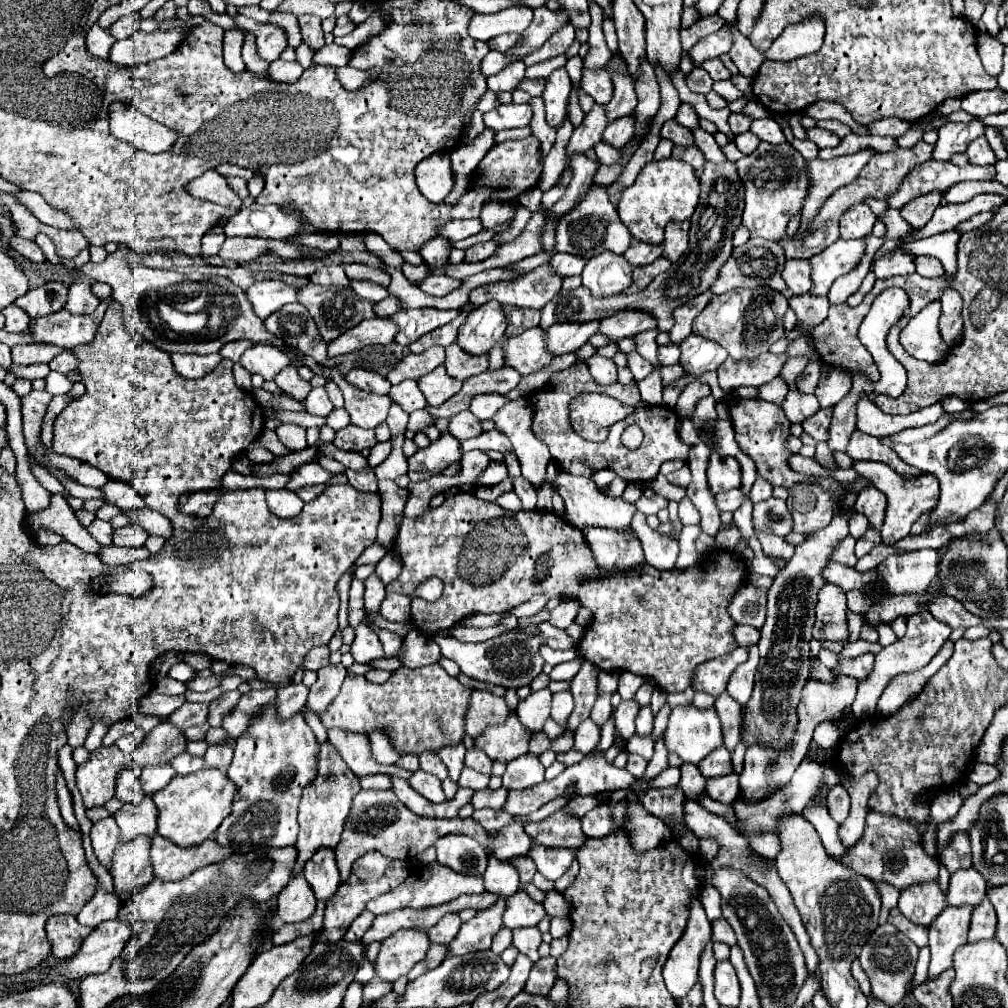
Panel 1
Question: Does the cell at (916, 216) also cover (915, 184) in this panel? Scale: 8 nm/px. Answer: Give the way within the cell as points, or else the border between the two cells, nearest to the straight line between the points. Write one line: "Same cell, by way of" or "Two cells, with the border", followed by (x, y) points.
Two cells, with the border (899, 211), (913, 198), (918, 198), (923, 196), (923, 194), (934, 191), (943, 193)

